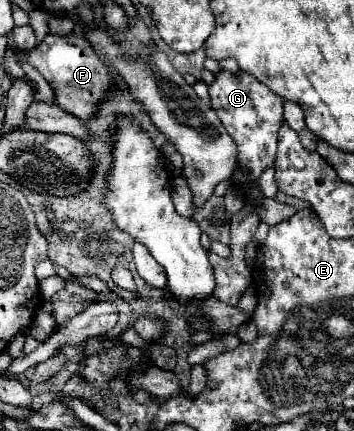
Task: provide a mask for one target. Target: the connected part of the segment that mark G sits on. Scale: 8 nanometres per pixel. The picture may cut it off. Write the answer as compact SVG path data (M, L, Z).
M220 71L216 81L210 85L212 107L224 123L228 135L238 145L238 165L252 171L252 175L260 175L266 167L270 167L276 159L276 143L278 129L282 125L282 99L270 93L264 85L260 85L254 77L234 75L230 71Z

